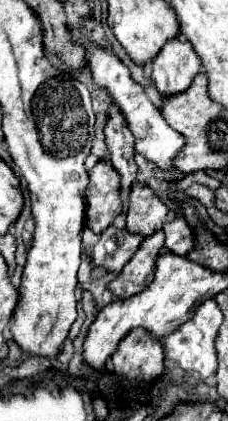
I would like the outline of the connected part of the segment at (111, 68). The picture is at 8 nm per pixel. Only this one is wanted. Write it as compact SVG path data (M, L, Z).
M87 41L85 43L85 57L93 75L93 81L107 91L109 99L121 109L121 113L127 119L129 131L135 137L135 151L141 153L145 159L155 161L161 169L169 169L173 157L177 155L177 151L185 145L185 137L181 137L181 133L177 133L175 129L169 127L169 123L163 119L163 115L159 113L159 107L155 103L151 103L143 91L143 87L131 79L129 69L113 55L113 51Z

